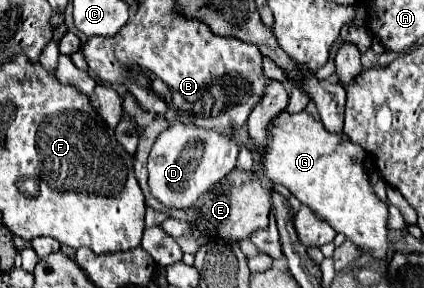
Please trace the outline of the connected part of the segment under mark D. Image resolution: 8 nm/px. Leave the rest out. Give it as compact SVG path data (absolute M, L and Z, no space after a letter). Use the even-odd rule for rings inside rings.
M172 124L154 142L148 156L150 194L166 208L190 208L200 194L208 192L236 168L238 144L224 134L186 124Z

